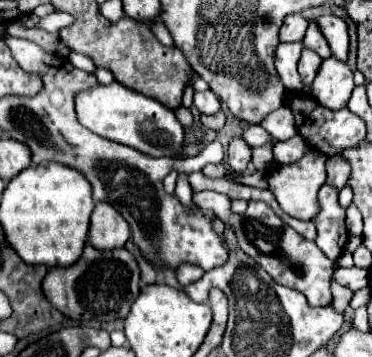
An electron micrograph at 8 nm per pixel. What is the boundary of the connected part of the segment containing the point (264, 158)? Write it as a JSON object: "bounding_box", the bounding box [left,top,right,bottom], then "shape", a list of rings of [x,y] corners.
{"bounding_box":[251,145,273,171],"shape":[[[265,145],[265,147],[253,149],[253,161],[251,161],[251,163],[253,163],[253,167],[255,167],[257,171],[265,171],[267,165],[273,161],[271,147],[273,147],[273,145]]]}

